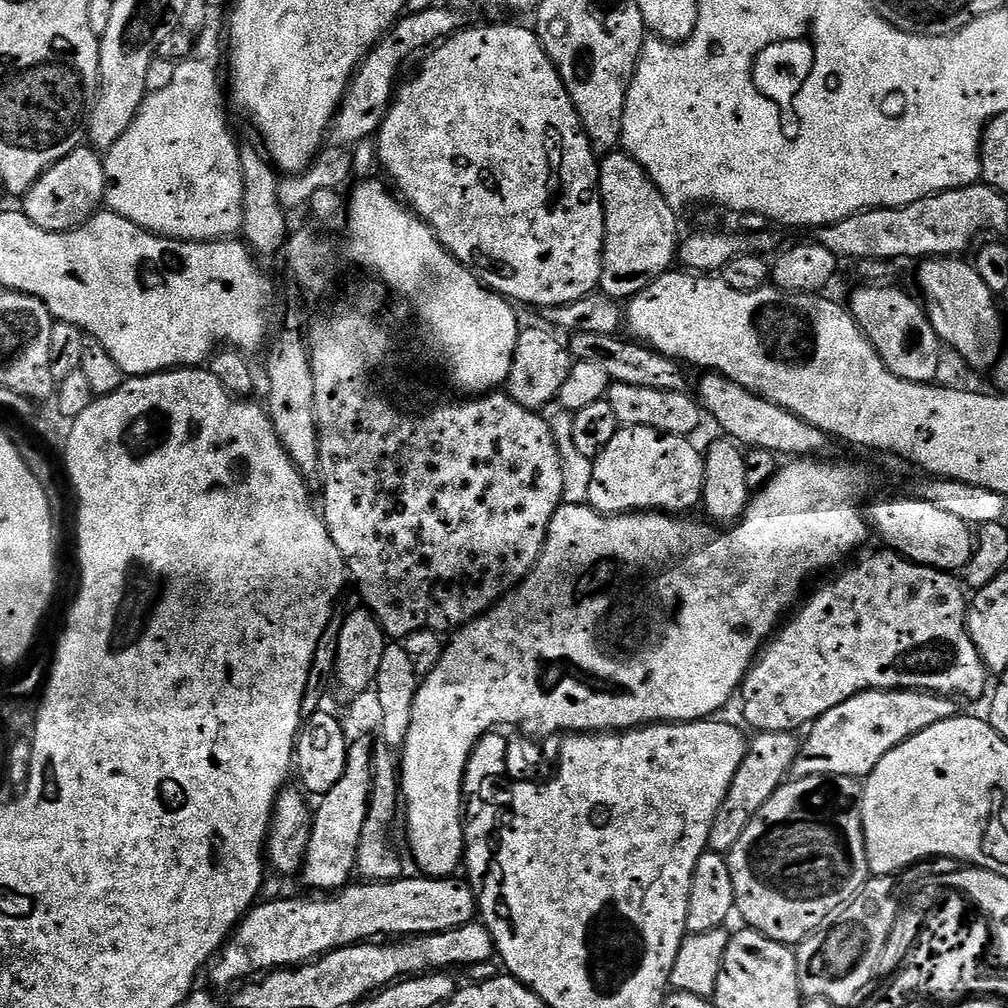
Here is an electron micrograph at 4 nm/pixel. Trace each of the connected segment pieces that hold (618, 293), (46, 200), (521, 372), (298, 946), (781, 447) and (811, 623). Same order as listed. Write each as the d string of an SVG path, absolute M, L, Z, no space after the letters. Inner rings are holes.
M609 152L599 165L599 193L604 207L604 265L599 291L627 302L673 267L682 231L676 225L677 209L668 205L646 170L627 152Z
M81 146L40 175L31 190L24 193L22 211L42 230L71 232L96 215L104 204L105 190L106 170L101 153L91 146Z
M525 327L521 331L514 346L514 358L506 385L506 395L509 398L518 402L518 406L533 410L544 410L551 400L553 403L559 397L562 382L566 382L566 374L574 363L572 357L568 355L565 341L555 331L544 328Z
M423 874L409 875L407 878L398 880L386 880L383 882L357 882L349 883L348 887L340 889L335 894L316 894L313 895L313 900L272 900L269 904L260 902L253 907L252 911L236 925L235 932L229 936L228 941L224 947L220 949L218 955L215 957L214 963L211 965L210 973L212 972L212 980L217 984L215 987L231 989L233 986L239 985L241 982L247 981L249 978L255 977L257 974L263 974L269 970L278 968L294 968L301 964L307 964L311 961L318 960L325 956L326 953L332 952L335 948L347 948L349 944L358 944L361 942L372 942L377 938L407 938L414 936L436 935L439 932L452 931L458 927L464 927L467 924L473 923L478 916L478 901L476 898L476 891L472 889L471 884L465 882L463 879L457 878L433 878Z
M704 374L700 380L698 403L705 413L716 419L720 428L725 428L727 435L745 449L761 448L775 452L780 458L808 458L820 454L830 443L828 433L810 426L802 418L786 411L782 406L738 386L725 376ZM788 456L788 457L784 457Z
M891 550L883 551L876 552L873 556L858 561L857 564L849 563L847 567L840 570L845 570L845 572L837 571L835 573L837 576L833 580L828 580L821 588L814 589L812 597L810 597L810 592L807 599L791 613L787 623L769 639L760 655L753 660L752 667L744 675L742 685L744 720L752 727L752 730L756 732L795 733L796 728L807 729L822 714L834 710L834 706L842 706L842 702L846 702L851 696L856 696L859 692L907 690L910 692L935 692L938 696L952 696L955 694L957 697L980 696L983 694L984 687L987 686L988 679L990 679L990 673L984 667L982 658L968 633L968 606L970 600L967 595L964 597L964 592L966 593L965 585L953 573L939 572L936 568L927 568L921 564L916 564L913 560L906 560Z

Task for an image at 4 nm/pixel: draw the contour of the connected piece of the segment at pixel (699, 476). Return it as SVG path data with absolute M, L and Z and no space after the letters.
M621 426L606 450L598 454L593 464L593 477L587 505L606 516L623 516L633 512L663 512L688 514L701 503L704 494L704 457L701 449L692 445L687 436L675 436L646 426Z

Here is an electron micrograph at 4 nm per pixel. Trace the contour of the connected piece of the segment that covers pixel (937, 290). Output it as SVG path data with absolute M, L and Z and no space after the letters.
M933 256L919 261L917 268L920 268L916 272L916 284L920 287L921 292L919 295L922 297L924 310L938 334L941 345L948 347L949 344L972 368L995 369L996 361L1002 355L1002 349L1000 349L1000 312L996 309L997 297L990 290L990 286L986 286L986 282L982 282L975 267L969 261L967 264L964 258Z

